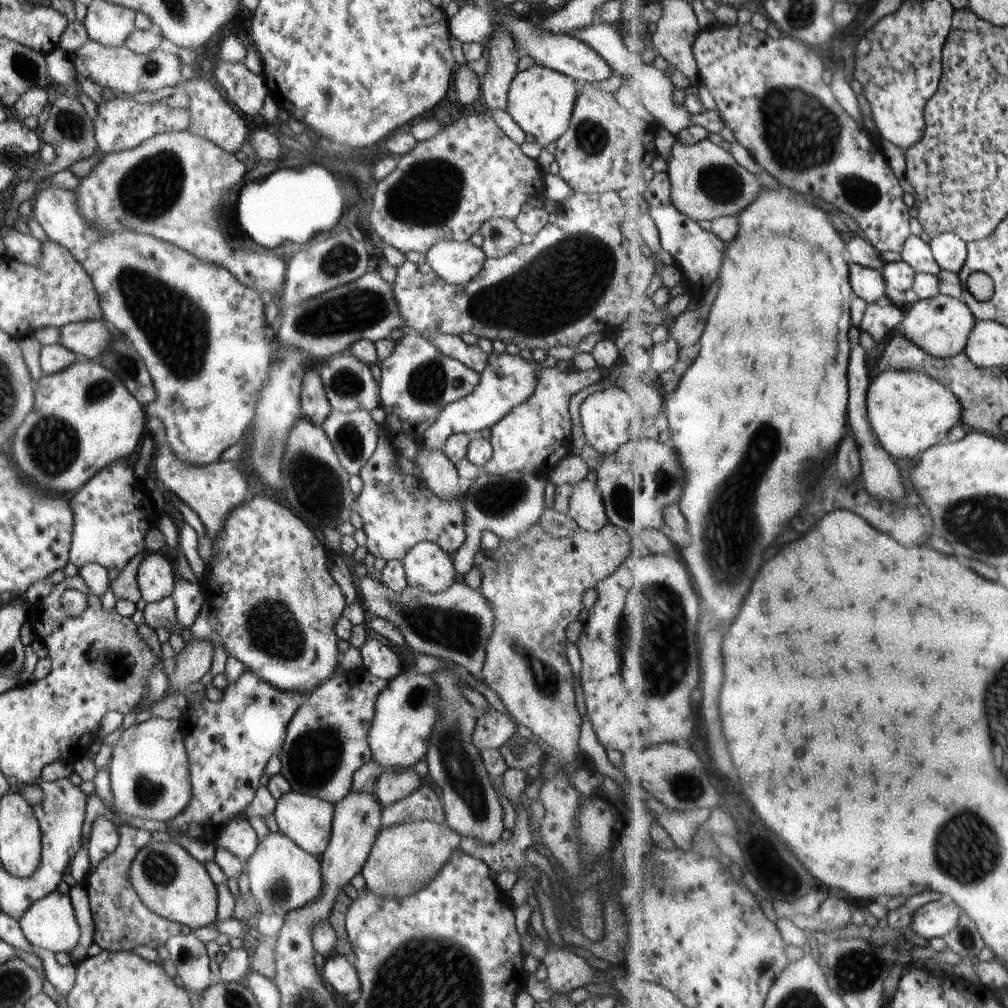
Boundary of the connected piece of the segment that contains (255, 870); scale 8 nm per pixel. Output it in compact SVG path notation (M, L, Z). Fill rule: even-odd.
M280 830L269 831L260 842L257 841L254 854L243 866L248 876L249 891L258 904L258 916L264 913L284 917L287 912L317 901L323 893L320 858L302 850Z

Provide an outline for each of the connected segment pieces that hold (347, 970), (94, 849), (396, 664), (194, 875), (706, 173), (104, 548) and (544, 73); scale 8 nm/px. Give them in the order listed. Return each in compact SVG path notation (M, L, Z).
M332 954L327 958L323 970L324 980L340 996L346 996L346 994L358 990L360 983L352 959L341 957L338 954Z
M103 815L93 820L88 849L91 869L94 870L118 846L117 825Z
M371 633L359 651L363 660L362 667L370 675L383 681L391 681L402 672L403 660L400 652Z
M151 840L138 851L129 870L140 900L154 914L195 931L216 920L218 893L206 867L174 841Z
M709 139L695 145L668 141L662 165L670 173L673 182L672 200L676 208L695 221L714 222L722 217L739 217L764 190L746 163L736 160L731 152Z
M114 461L84 483L84 486L73 494L72 499L69 498L73 512L69 562L78 569L88 563L98 563L105 569L116 568L121 571L135 556L146 554L145 536L156 526L156 520L162 511L155 507L149 491L138 483L134 471L134 467L130 467L126 461Z
M536 65L514 75L508 89L506 110L525 134L535 136L536 142L544 148L568 130L576 97L574 80L548 67Z

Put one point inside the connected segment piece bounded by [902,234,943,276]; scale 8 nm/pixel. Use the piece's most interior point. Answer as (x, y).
(919, 254)

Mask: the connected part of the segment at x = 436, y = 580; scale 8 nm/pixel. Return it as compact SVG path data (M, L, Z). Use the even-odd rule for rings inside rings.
M422 541L415 544L401 561L407 584L427 593L444 592L456 580L452 556L436 543Z

